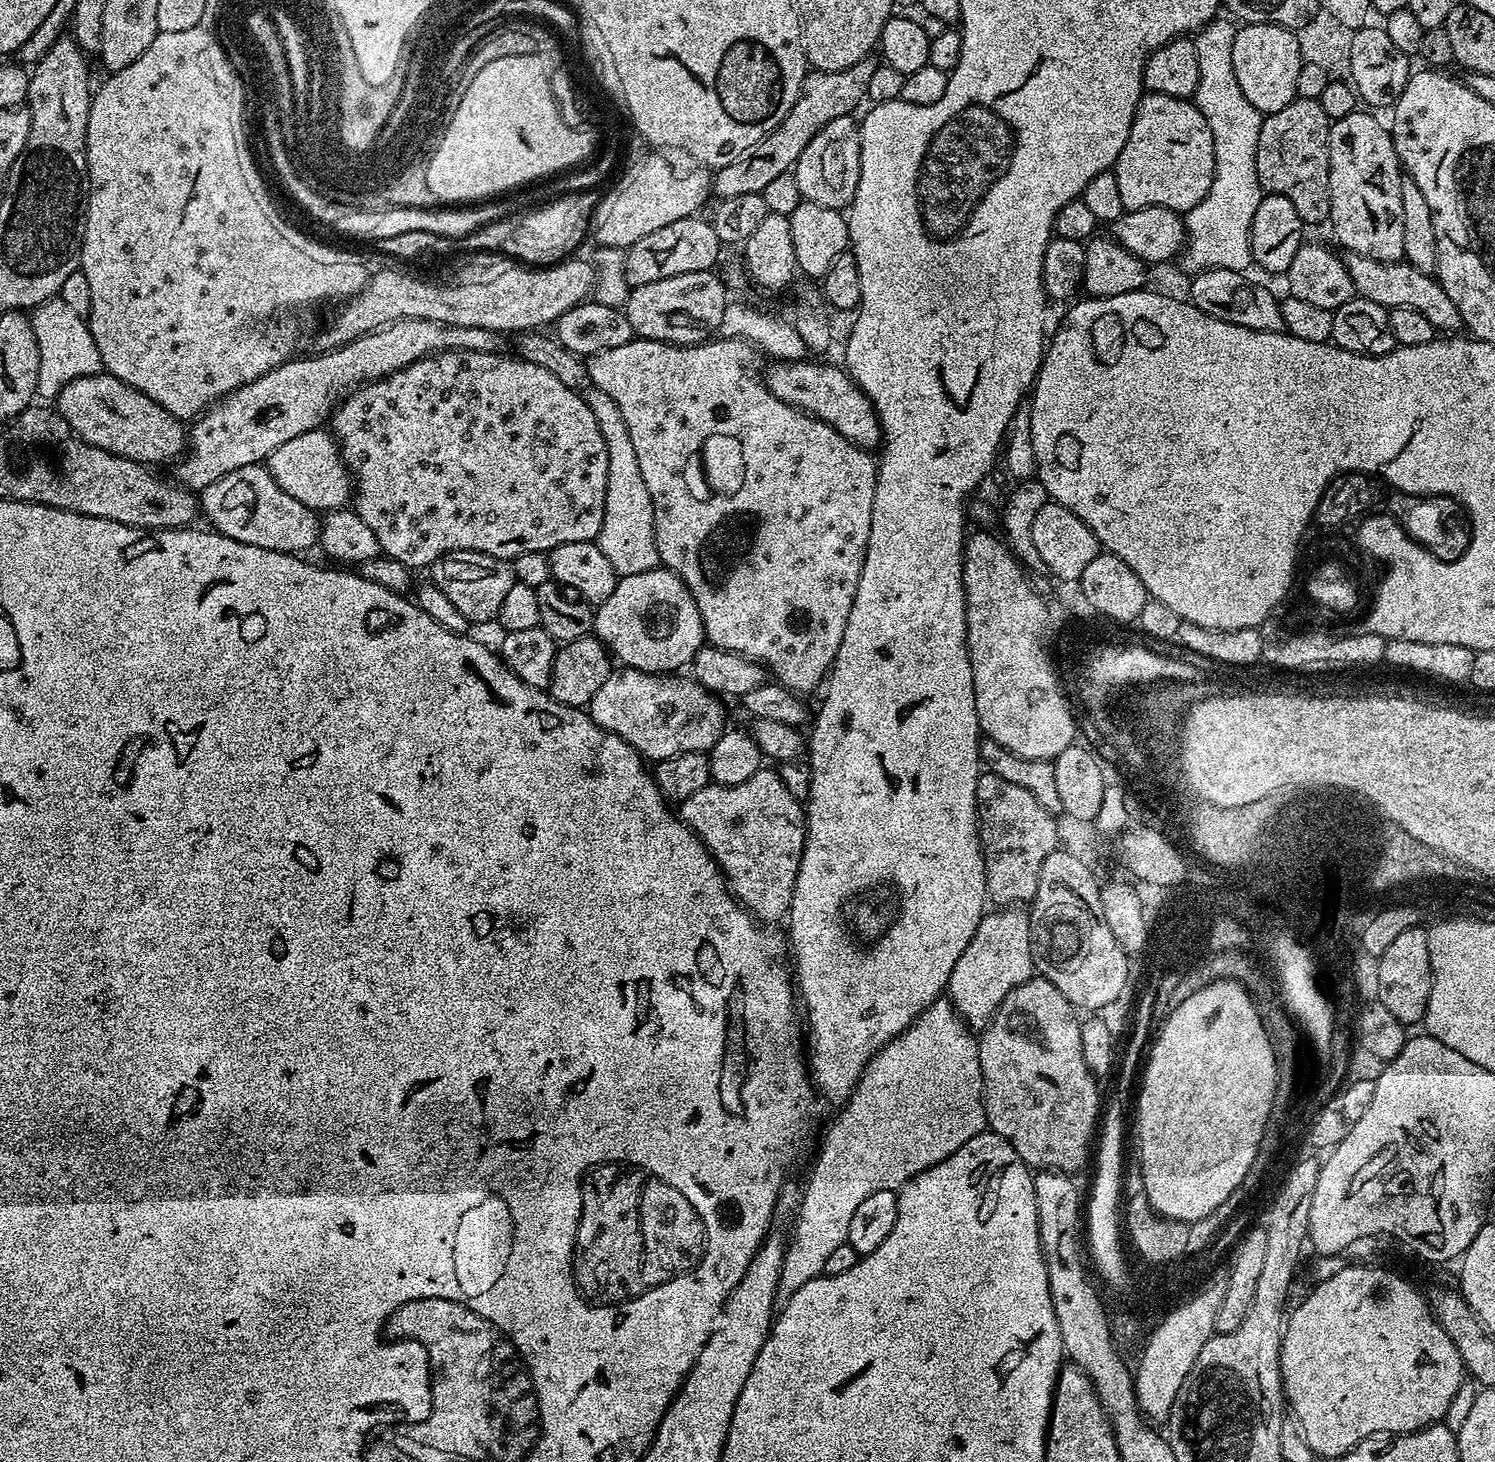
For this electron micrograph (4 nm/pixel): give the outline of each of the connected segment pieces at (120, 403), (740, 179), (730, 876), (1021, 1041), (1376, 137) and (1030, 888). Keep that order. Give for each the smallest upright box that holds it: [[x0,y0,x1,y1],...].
[[54,374,186,466],[712,58,877,200],[678,766,806,921],[978,978,1102,1174],[1328,110,1404,264],[976,771,1057,906]]

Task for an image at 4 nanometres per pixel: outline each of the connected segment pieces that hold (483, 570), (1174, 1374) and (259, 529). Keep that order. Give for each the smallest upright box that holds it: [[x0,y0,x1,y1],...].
[[430,550,514,625],[1136,1296,1218,1421],[198,463,321,554]]

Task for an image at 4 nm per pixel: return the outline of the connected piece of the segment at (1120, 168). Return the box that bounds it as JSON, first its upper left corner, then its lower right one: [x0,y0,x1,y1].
[1114,92,1215,214]

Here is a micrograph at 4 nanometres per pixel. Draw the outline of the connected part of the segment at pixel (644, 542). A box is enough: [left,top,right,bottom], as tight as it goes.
[598,478,661,577]

